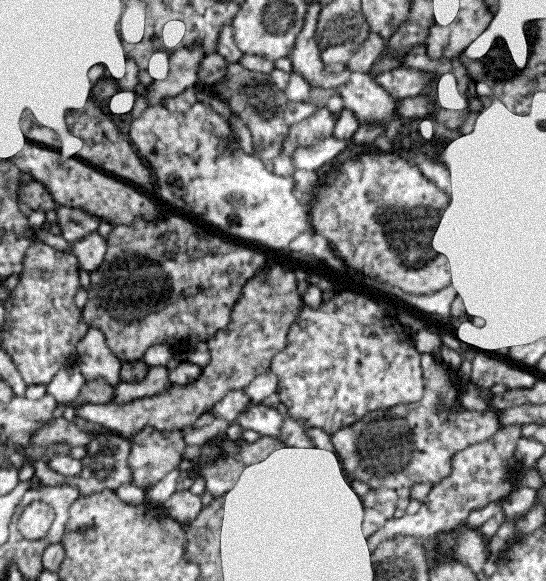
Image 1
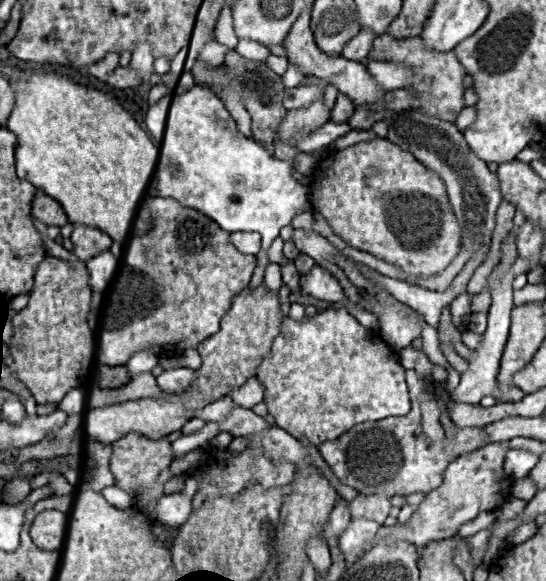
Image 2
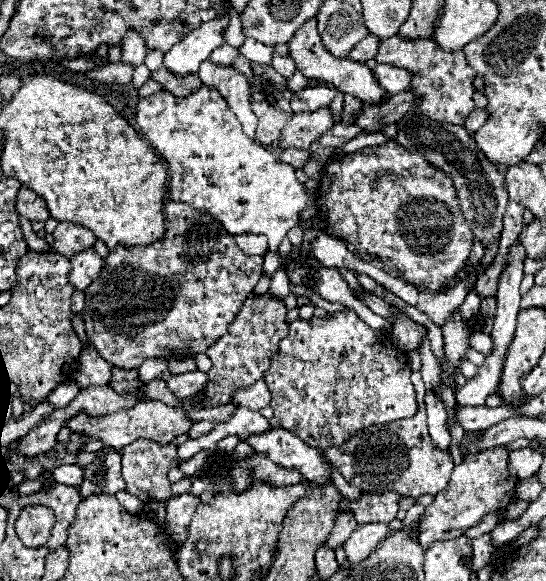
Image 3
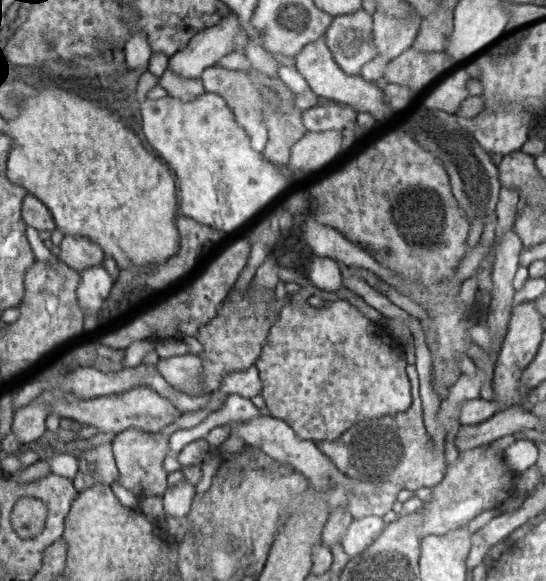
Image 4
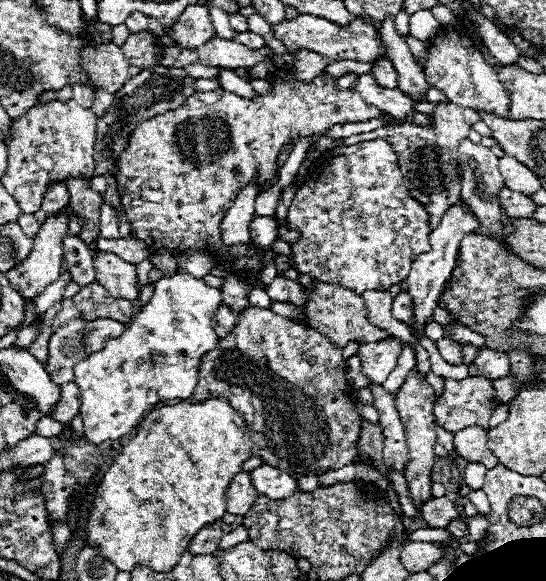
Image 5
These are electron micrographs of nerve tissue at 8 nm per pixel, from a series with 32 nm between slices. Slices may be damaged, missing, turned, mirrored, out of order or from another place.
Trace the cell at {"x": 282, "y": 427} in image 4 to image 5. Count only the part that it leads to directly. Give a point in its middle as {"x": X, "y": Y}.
{"x": 430, "y": 272}

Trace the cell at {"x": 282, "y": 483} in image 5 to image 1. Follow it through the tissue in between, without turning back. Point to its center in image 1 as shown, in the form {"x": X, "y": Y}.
{"x": 90, "y": 251}

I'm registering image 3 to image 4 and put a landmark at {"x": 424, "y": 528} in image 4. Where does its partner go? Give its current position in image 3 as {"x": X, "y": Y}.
{"x": 429, "y": 535}

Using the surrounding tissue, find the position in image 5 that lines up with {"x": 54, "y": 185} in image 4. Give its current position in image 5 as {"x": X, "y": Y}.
{"x": 177, "y": 524}

